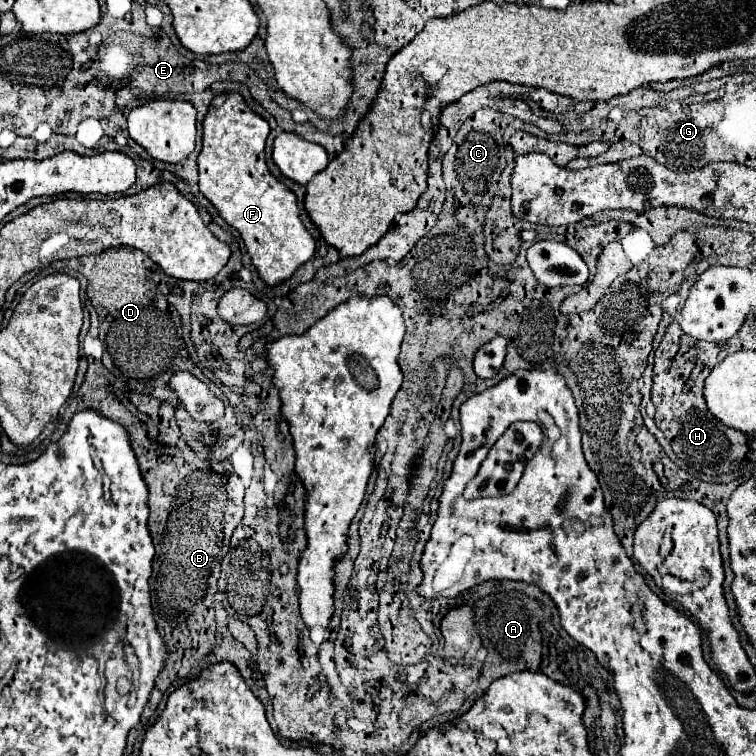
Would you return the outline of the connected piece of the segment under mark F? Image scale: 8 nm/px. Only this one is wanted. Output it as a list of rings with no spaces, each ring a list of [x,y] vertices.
[[[227,91],[217,101],[211,103],[209,113],[203,119],[203,149],[199,153],[197,163],[199,163],[199,191],[213,203],[219,215],[241,233],[251,263],[259,271],[261,279],[267,285],[277,285],[289,279],[297,267],[301,267],[313,257],[315,239],[301,221],[295,193],[287,189],[283,183],[279,183],[267,169],[265,163],[267,135],[269,135],[269,123],[261,115],[253,113],[239,93]]]

